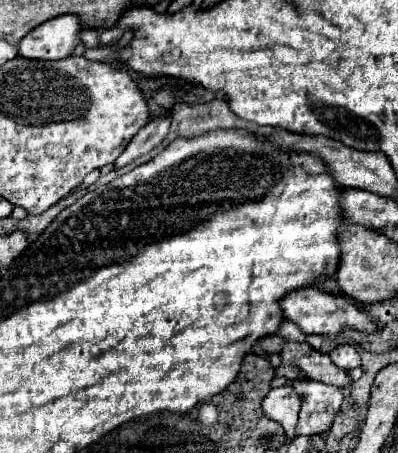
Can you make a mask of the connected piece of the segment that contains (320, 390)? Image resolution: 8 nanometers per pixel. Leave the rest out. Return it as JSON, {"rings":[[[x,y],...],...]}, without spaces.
{"rings":[[[300,374],[292,386],[302,398],[298,434],[312,436],[330,430],[344,398],[340,388],[310,380],[304,374]]]}

